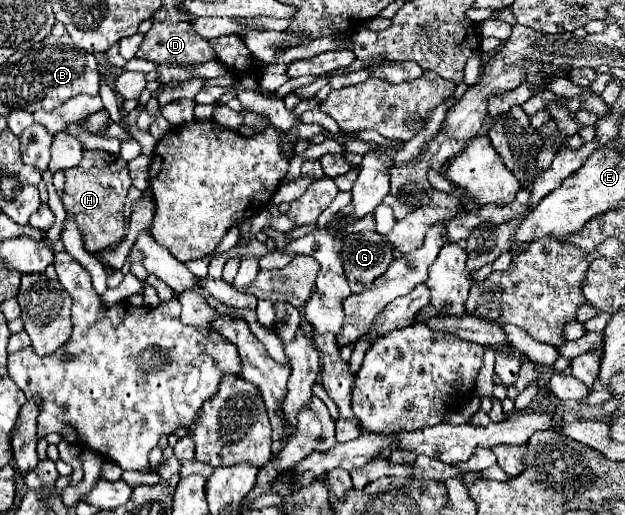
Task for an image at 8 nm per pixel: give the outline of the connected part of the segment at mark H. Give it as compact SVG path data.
M84 150L80 164L64 172L66 172L66 186L60 200L66 208L66 222L74 220L80 228L84 248L88 252L98 252L118 244L126 234L122 208L128 188L132 184L126 160L104 150Z

